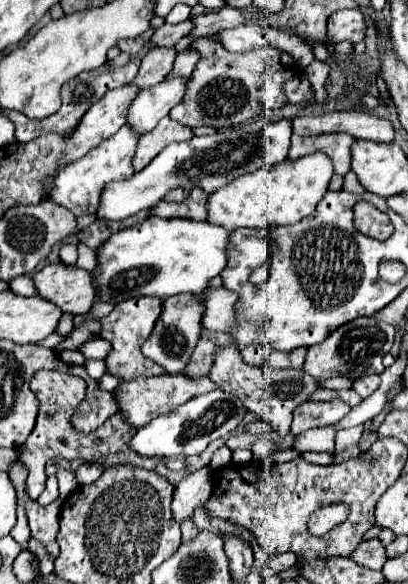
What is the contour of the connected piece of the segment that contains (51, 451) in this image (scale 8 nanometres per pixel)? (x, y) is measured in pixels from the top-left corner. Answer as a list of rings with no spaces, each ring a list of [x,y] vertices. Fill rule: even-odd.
[[[40,370],[36,372],[36,376],[32,378],[32,392],[36,394],[36,398],[40,400],[40,414],[36,418],[36,428],[32,430],[32,436],[28,436],[28,440],[18,448],[18,460],[26,464],[26,468],[30,470],[28,476],[28,494],[32,500],[36,500],[40,496],[40,492],[46,486],[46,472],[44,472],[44,464],[50,458],[80,458],[84,462],[88,460],[100,460],[104,462],[104,466],[110,464],[134,464],[146,470],[154,470],[164,458],[160,456],[136,456],[136,452],[132,452],[128,448],[128,436],[132,436],[132,432],[136,428],[132,428],[128,424],[128,420],[124,420],[124,416],[120,416],[120,412],[112,414],[96,432],[80,432],[76,430],[76,426],[70,422],[72,416],[78,410],[78,404],[85,398],[86,382],[74,375],[60,373],[52,370]]]

